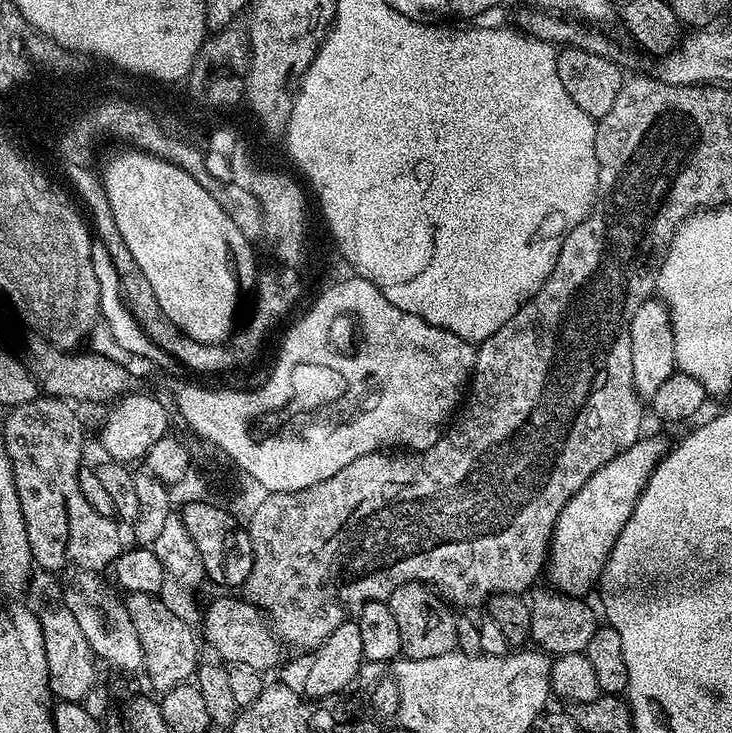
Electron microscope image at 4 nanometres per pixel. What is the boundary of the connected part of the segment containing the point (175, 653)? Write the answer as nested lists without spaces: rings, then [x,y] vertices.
[[[133,592],[126,603],[130,622],[134,622],[134,630],[138,630],[138,642],[142,642],[143,671],[148,672],[148,680],[157,688],[157,693],[163,694],[174,686],[189,683],[197,675],[198,636],[192,633],[195,632],[193,625],[182,622],[156,594]]]

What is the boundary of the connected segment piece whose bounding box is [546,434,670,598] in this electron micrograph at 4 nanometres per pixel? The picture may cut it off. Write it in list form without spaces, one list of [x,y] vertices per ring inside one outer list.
[[[641,435],[622,454],[610,458],[602,470],[594,470],[582,490],[566,502],[558,514],[558,522],[552,527],[552,546],[548,549],[546,565],[546,576],[556,583],[553,585],[559,591],[584,598],[591,588],[593,591],[599,585],[604,564],[614,550],[614,542],[618,542],[618,534],[622,534],[622,526],[626,526],[636,500],[669,451],[666,437]]]

